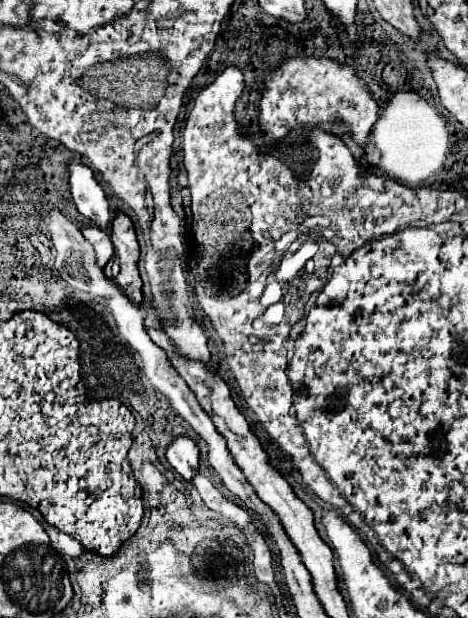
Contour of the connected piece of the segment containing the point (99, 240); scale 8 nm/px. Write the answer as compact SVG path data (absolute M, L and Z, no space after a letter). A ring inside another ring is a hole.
M76 221L82 235L94 245L96 249L96 259L98 259L98 265L104 267L106 261L110 261L110 257L114 255L114 247L112 247L112 241L110 241L110 235L94 225L82 225L80 221Z

